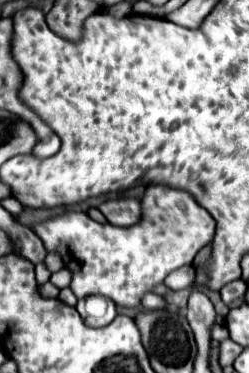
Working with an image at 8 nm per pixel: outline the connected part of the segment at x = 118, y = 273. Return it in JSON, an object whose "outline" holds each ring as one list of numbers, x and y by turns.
{"outline":[[147,186,143,216,129,228,99,224,83,212,67,212,37,224,33,230,43,240,47,252,59,254,65,268,73,272,71,290,77,298,101,294,119,306,137,308,143,292,151,292,155,284,163,284,169,272,191,264,197,252,213,240,215,220,191,194,167,186]]}

